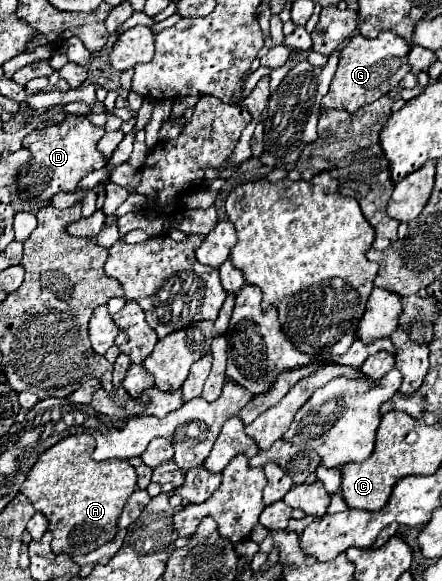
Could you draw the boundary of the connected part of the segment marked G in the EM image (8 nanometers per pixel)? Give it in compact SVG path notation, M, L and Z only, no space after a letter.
M382 31L376 39L354 35L346 43L346 47L340 51L338 71L334 75L328 95L322 99L322 113L330 109L356 113L360 107L380 99L382 95L392 93L402 81L402 77L410 71L410 65L406 59L408 49L410 49L410 43L390 31Z

